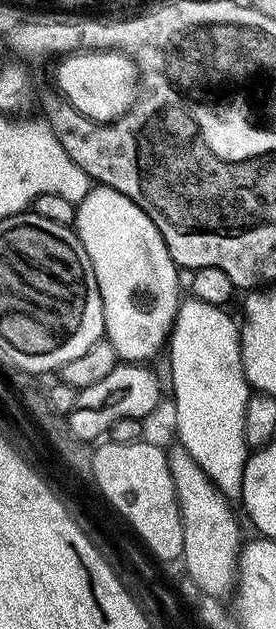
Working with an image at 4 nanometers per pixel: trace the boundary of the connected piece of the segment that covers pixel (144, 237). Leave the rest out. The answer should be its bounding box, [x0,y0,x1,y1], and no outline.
[73,184,181,362]

